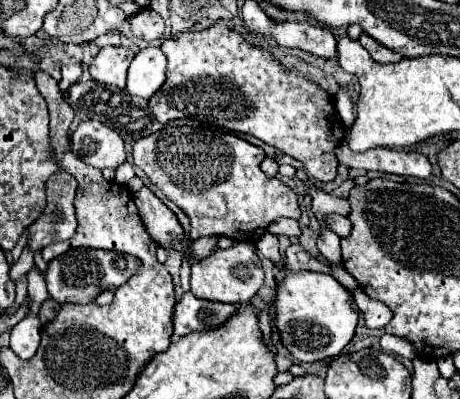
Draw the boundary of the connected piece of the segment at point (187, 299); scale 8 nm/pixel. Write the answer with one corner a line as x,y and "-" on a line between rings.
185,292
181,302
175,306
173,330
177,336
185,336
189,332
203,332
221,328
231,316
237,314
237,306
223,302
205,302
191,292

